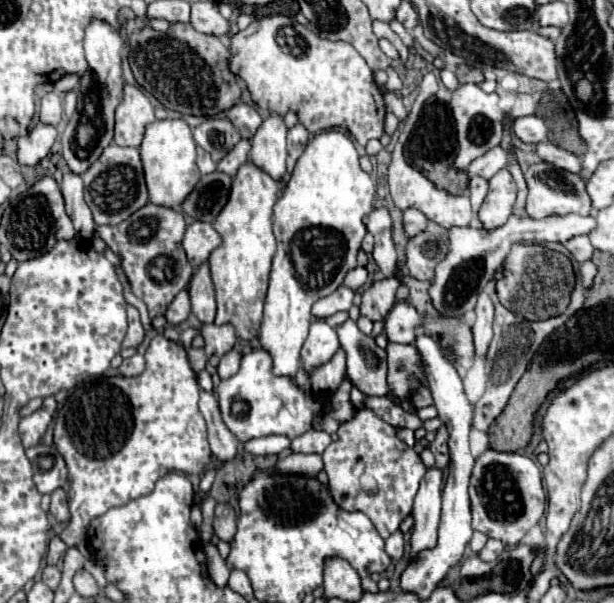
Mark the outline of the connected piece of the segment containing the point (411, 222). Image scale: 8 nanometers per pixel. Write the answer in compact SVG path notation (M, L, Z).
M415 208L405 210L403 212L403 228L405 228L407 240L411 240L415 234L425 230L425 216L419 210L415 210Z

